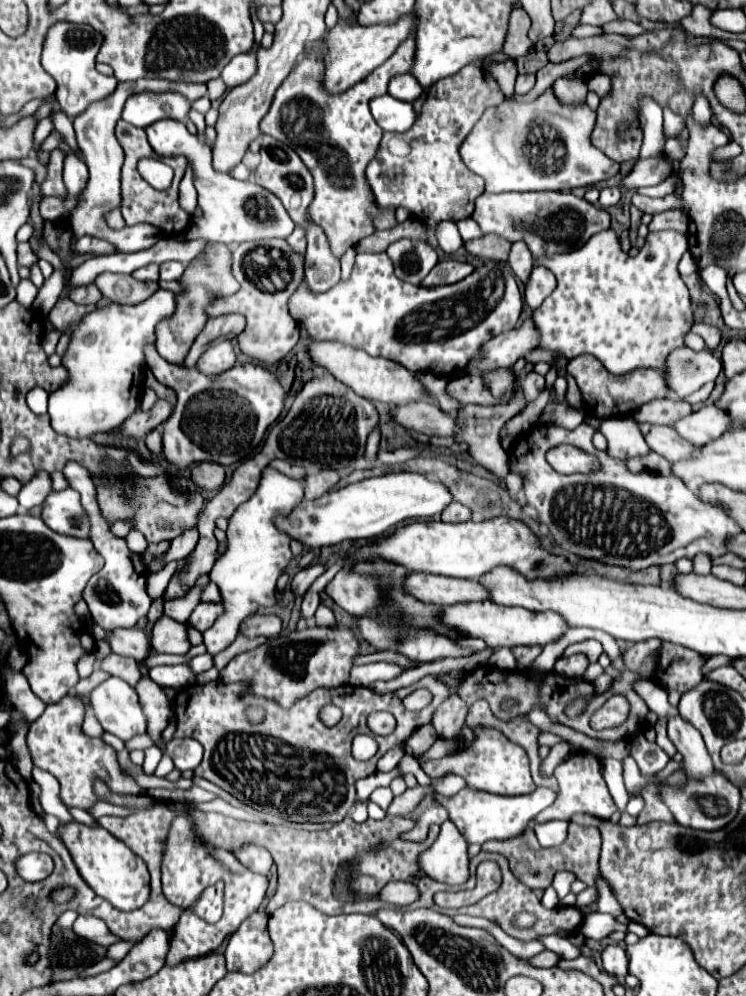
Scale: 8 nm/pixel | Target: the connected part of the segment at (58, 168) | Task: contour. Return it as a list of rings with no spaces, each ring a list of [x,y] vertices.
[[[55,149],[51,153],[51,161],[47,165],[47,177],[41,183],[41,197],[65,193],[65,185],[61,181],[61,171],[63,171],[63,153],[61,153],[61,149]]]

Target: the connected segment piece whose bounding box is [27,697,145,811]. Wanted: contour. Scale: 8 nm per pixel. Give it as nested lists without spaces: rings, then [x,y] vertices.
[[[63,697],[57,703],[47,705],[43,715],[29,727],[27,747],[33,759],[33,765],[51,771],[60,783],[60,797],[67,807],[79,807],[89,811],[99,797],[95,795],[95,779],[103,781],[109,791],[117,795],[145,795],[145,791],[131,777],[119,773],[117,752],[105,745],[97,737],[87,737],[81,731],[85,707],[77,697]]]

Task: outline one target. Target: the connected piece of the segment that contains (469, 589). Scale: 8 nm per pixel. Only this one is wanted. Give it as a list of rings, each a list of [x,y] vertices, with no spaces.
[[[413,573],[407,577],[405,589],[425,603],[433,603],[439,607],[469,603],[469,601],[487,601],[491,599],[491,591],[485,589],[479,581],[429,575],[429,573]]]

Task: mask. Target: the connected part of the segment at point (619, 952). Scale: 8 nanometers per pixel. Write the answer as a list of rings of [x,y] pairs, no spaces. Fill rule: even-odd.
[[[619,945],[605,947],[601,953],[601,959],[603,959],[603,971],[607,971],[609,975],[617,979],[623,979],[627,975],[629,959],[627,959],[627,953]]]

